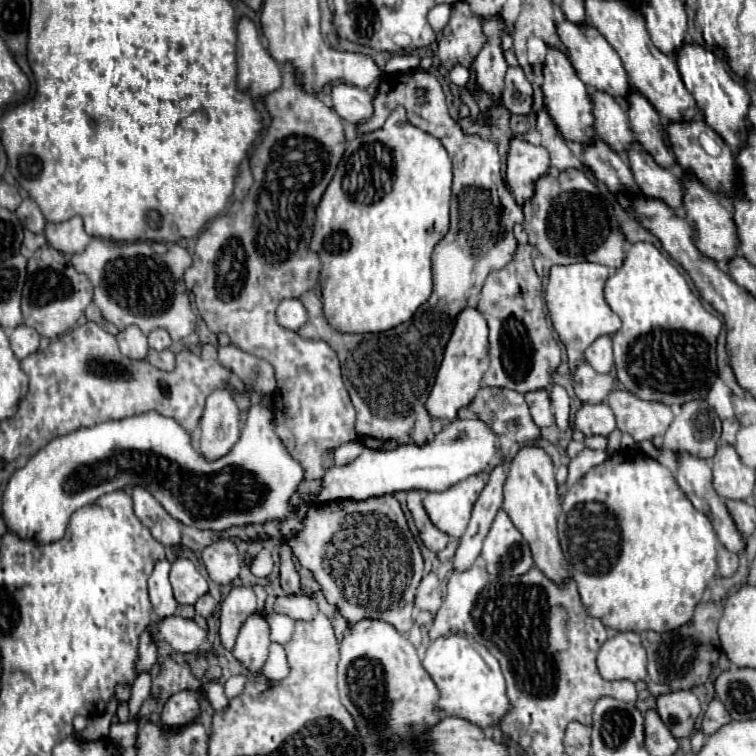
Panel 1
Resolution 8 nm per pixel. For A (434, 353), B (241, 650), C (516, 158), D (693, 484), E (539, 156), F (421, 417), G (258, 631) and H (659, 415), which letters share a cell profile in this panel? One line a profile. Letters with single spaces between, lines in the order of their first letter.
A F
B G
C E
D
H

